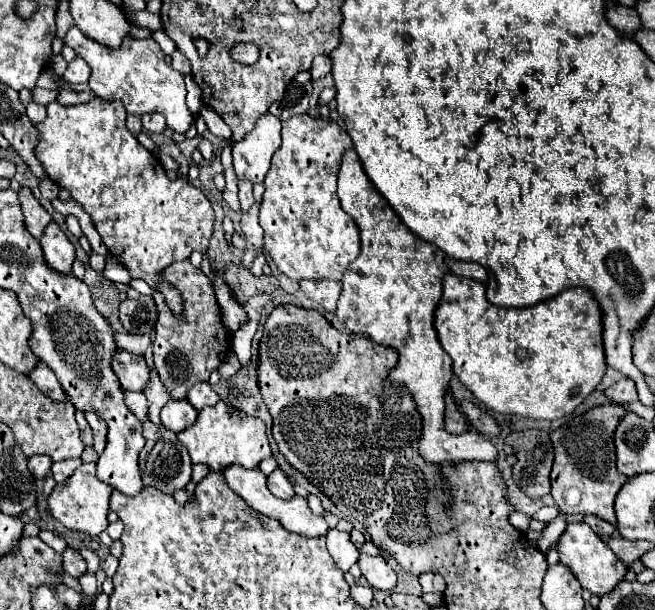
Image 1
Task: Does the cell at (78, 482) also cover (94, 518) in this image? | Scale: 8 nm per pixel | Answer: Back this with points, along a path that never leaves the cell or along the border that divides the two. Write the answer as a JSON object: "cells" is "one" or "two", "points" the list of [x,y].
{"cells":"one","points":[[89,500]]}

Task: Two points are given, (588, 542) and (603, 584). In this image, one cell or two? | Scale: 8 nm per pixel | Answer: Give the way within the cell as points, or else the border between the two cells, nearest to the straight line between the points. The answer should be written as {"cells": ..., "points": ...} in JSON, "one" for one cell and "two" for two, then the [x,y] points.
{"cells":"one","points":[[594,563]]}

